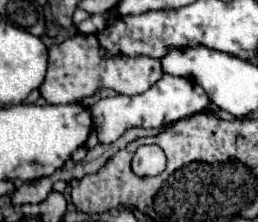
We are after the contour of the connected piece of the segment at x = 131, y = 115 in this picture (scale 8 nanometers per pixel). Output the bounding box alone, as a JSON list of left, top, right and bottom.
[90,75,210,141]

